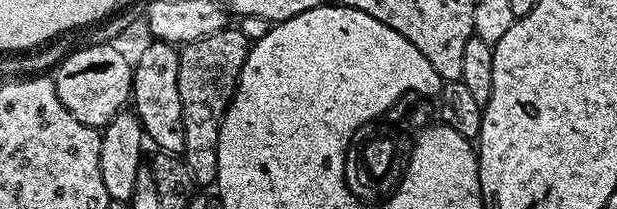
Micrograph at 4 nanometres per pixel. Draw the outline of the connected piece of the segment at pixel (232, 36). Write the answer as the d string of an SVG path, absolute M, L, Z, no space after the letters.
M227 27L212 35L204 35L204 39L189 41L178 49L180 111L184 119L184 151L180 156L195 186L213 186L217 182L220 127L234 97L250 46L251 42L238 27Z

